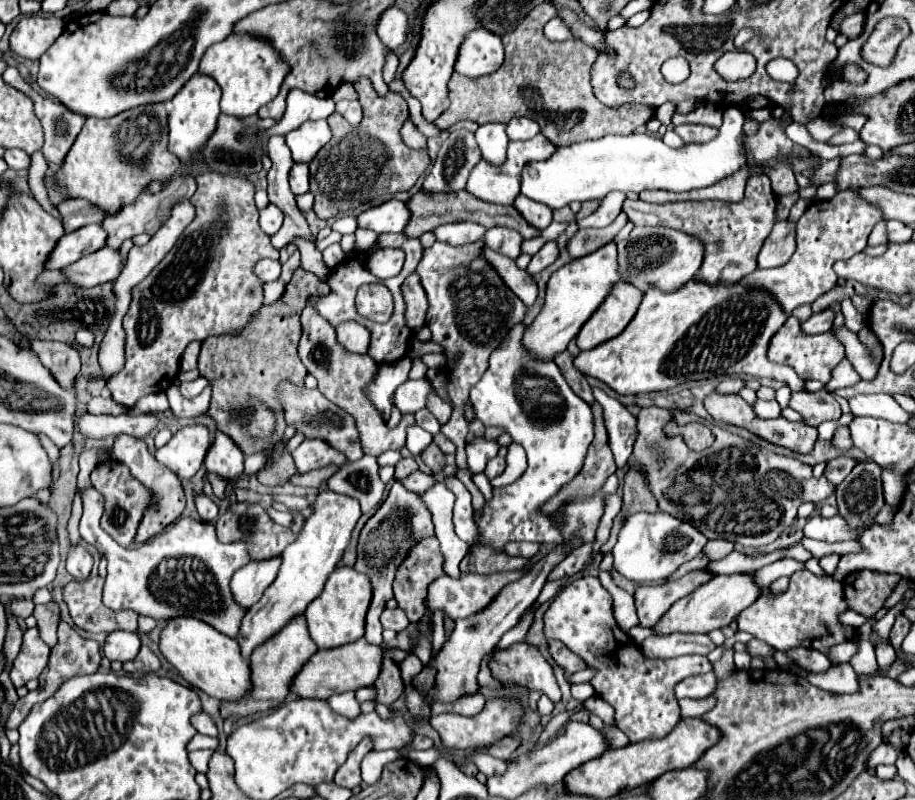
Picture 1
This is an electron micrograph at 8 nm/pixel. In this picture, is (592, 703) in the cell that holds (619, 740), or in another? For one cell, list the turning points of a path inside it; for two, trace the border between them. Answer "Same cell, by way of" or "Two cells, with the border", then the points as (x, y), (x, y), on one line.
Two cells, with the border (590, 715), (595, 715), (599, 717), (599, 719), (602, 719), (603, 723), (607, 726), (615, 726)

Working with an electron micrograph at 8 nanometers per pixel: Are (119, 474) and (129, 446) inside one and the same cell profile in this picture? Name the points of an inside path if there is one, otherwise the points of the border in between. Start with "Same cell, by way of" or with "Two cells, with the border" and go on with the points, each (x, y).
Two cells, with the border (112, 460), (118, 461), (121, 465), (126, 465), (131, 475), (151, 492), (149, 506), (145, 509), (143, 518), (139, 523), (134, 544)

